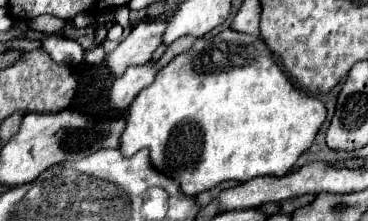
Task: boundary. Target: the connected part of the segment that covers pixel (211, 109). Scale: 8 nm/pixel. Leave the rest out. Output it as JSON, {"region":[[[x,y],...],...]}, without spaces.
{"region":[[[225,30],[211,40],[195,40],[187,52],[175,56],[159,70],[151,86],[135,96],[125,114],[127,124],[121,134],[119,150],[129,158],[147,148],[157,172],[177,180],[185,196],[197,196],[225,180],[247,182],[257,176],[287,174],[301,152],[313,144],[325,116],[323,102],[299,92],[287,80],[261,38],[249,38],[249,34]]]}

